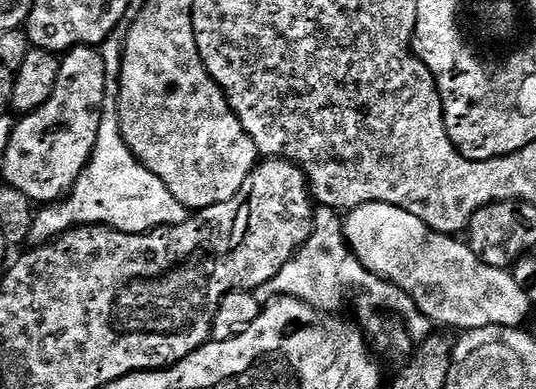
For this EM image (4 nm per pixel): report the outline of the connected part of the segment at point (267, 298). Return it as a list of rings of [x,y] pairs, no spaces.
[[[329,206],[316,209],[315,227],[311,230],[309,240],[290,258],[285,268],[273,276],[273,280],[261,284],[253,293],[261,304],[273,302],[276,298],[296,298],[313,308],[331,312],[336,309],[335,302],[341,301],[350,292],[351,286],[356,286],[375,305],[372,307],[376,311],[398,316],[412,339],[426,340],[432,337],[431,319],[419,313],[415,301],[406,292],[397,288],[397,284],[385,282],[377,275],[364,271],[344,236],[342,217]]]

